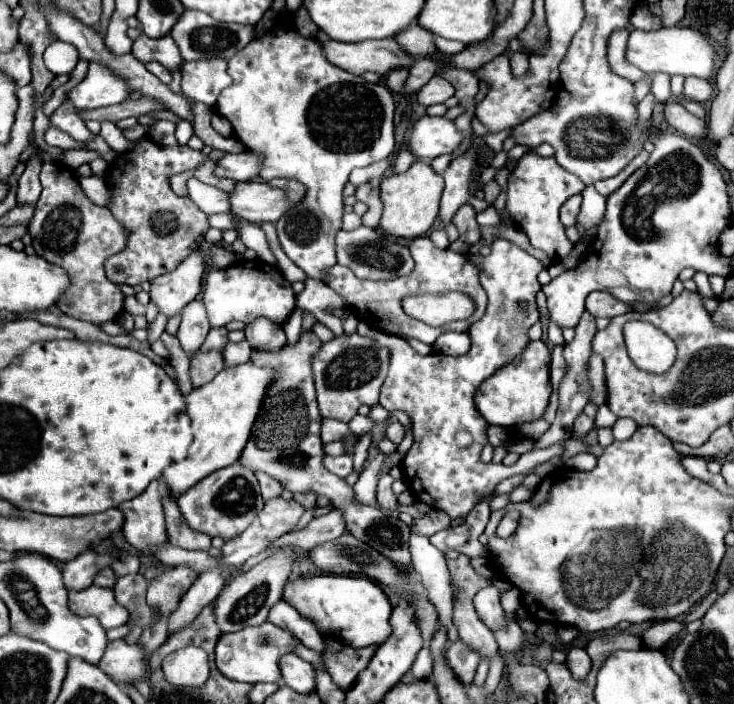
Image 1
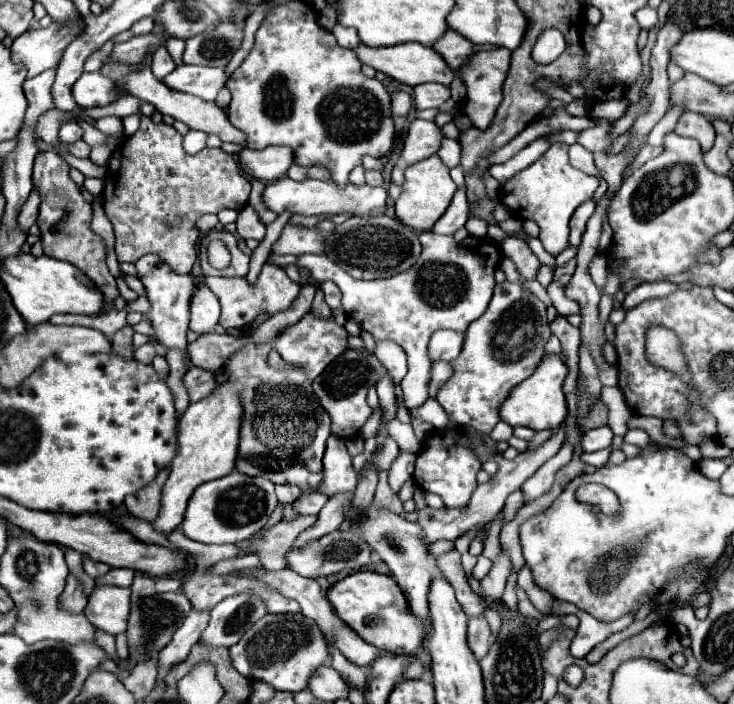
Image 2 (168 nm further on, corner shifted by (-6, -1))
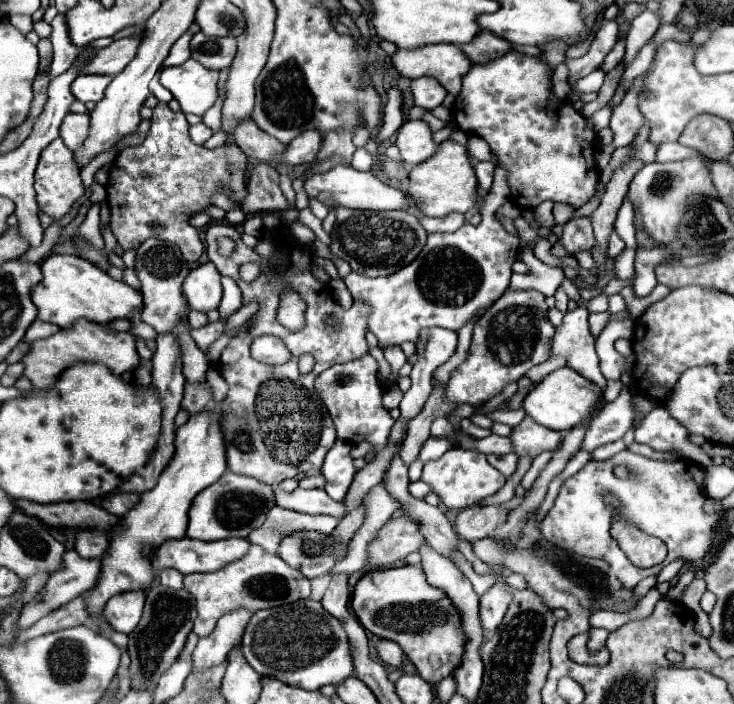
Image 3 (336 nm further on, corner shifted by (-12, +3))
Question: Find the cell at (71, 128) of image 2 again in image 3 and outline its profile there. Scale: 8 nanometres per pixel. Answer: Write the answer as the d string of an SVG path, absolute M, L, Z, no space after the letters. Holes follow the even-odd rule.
M68 114L60 126L60 138L70 150L78 150L88 138L90 114Z

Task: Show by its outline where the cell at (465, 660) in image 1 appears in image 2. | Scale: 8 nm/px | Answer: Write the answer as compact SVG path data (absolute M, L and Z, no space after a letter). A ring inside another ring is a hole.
M470 618L470 622L468 622L468 644L474 650L478 660L486 654L486 650L490 646L490 642L488 642L490 634L492 634L492 630L490 630L490 624L486 618Z

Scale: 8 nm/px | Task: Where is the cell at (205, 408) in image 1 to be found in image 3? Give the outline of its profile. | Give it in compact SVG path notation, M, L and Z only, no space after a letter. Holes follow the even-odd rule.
M200 412L190 416L190 420L176 430L176 452L174 460L168 464L168 470L160 476L158 484L142 494L140 506L132 510L132 514L124 516L120 526L112 530L110 534L110 550L108 556L102 558L102 576L94 590L90 590L86 598L86 610L102 614L104 604L114 594L126 592L126 590L146 590L154 580L152 564L148 562L148 556L144 550L148 546L156 548L164 540L178 540L186 532L188 526L188 508L194 500L194 496L214 484L226 470L226 440L222 432L220 412Z

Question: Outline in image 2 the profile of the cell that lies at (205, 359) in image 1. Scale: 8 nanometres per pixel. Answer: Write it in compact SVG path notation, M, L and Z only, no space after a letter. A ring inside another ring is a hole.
M188 368L188 372L184 374L184 386L188 390L188 396L190 396L190 402L198 402L206 396L212 394L212 390L216 388L216 376L214 372L208 372L208 370L202 370L202 368Z

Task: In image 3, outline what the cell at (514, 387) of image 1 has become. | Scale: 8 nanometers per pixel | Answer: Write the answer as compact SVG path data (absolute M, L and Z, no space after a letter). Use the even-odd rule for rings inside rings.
M562 366L554 372L550 372L542 382L538 382L528 392L528 396L522 402L522 408L526 410L526 414L530 418L534 418L538 424L542 424L550 430L570 430L570 426L580 424L598 406L600 398L602 398L602 392L596 384L582 378L570 366Z

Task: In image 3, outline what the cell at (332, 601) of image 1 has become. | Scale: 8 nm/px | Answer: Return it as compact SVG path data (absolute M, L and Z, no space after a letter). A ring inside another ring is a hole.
M400 566L366 572L354 588L352 610L366 630L378 638L396 642L416 666L418 674L430 684L450 676L460 664L464 636L460 630L458 612L442 590L428 586L422 566Z

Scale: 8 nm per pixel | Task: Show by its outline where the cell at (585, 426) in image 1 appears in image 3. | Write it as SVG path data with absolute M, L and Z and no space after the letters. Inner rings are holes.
M620 380L608 382L608 386L606 386L606 390L604 390L604 400L606 400L606 402L614 402L614 400L618 398L618 394L622 392L622 388L624 388L624 384L622 384Z

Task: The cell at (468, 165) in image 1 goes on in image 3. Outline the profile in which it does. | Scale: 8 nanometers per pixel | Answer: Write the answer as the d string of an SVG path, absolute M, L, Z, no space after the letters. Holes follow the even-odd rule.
M448 214L444 218L420 218L422 226L426 228L426 232L452 232L458 230L460 226L466 224L464 214Z

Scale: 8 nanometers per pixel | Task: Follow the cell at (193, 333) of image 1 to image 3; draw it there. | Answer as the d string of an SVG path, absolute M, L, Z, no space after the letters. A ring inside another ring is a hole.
M210 262L190 270L188 278L184 280L184 296L190 308L198 312L210 312L220 306L222 300L222 284L220 272Z

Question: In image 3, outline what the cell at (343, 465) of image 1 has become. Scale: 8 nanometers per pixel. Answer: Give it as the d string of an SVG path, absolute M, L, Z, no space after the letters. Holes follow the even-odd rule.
M338 438L332 446L332 450L326 454L324 466L322 466L322 476L326 478L326 492L330 498L334 500L342 500L344 494L348 492L348 486L356 474L354 468L354 458L350 456L352 444L344 442L342 438Z

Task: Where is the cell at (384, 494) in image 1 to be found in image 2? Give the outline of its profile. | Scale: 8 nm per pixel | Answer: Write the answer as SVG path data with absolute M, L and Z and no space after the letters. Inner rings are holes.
M400 450L398 458L394 460L394 466L388 470L388 482L390 482L390 486L392 486L394 492L398 492L400 486L402 486L408 478L412 478L414 458L416 458L416 454L406 452L406 450Z

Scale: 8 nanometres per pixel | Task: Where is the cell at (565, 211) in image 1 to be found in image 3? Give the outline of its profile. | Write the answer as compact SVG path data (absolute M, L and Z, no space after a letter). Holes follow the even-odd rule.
M590 216L572 218L572 220L564 226L560 242L562 242L562 246L564 246L568 252L590 250L595 242L594 234L592 234Z

